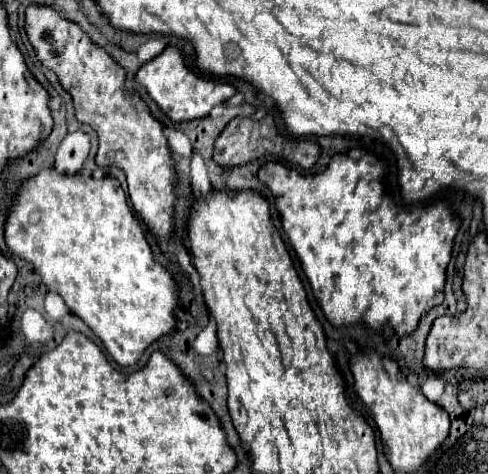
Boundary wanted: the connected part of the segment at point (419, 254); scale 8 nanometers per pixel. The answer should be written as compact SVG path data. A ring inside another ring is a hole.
M361 148L335 156L321 174L299 174L281 162L265 162L259 168L259 180L275 196L283 232L289 236L289 244L327 320L337 326L365 322L373 330L393 326L397 336L407 336L417 328L425 312L443 302L445 270L451 260L451 246L459 230L459 220L453 216L447 202L443 202L443 206L431 206L431 214L401 208L385 194L383 178L383 162Z

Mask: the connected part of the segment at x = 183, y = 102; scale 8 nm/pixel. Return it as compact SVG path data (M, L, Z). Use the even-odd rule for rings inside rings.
M165 48L159 56L155 56L153 60L149 60L147 64L143 64L135 76L135 82L145 86L149 96L159 104L159 108L175 122L183 122L183 120L197 120L197 118L205 118L209 116L209 112L223 104L225 100L229 100L237 90L235 86L227 84L227 82L219 82L219 80L209 80L209 78L201 78L195 72L191 72L185 64L185 58L181 54L179 48Z

